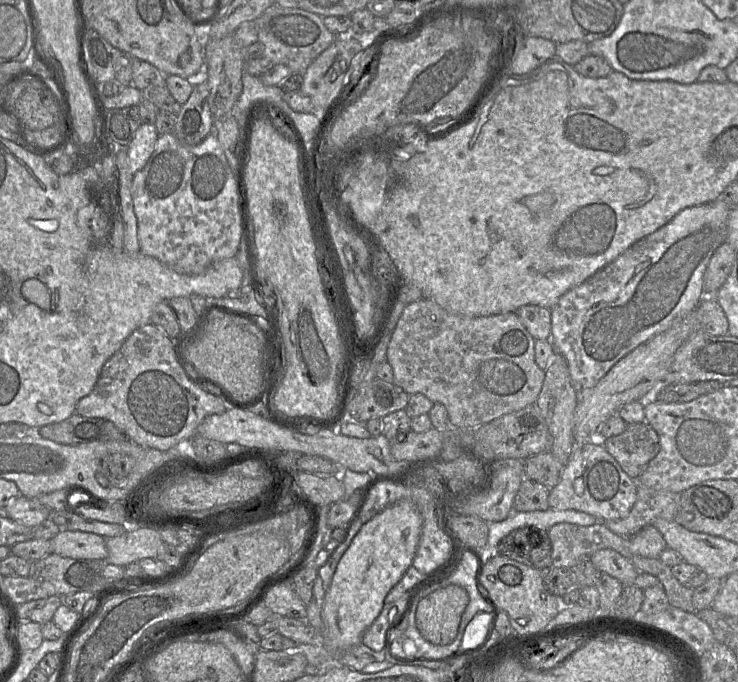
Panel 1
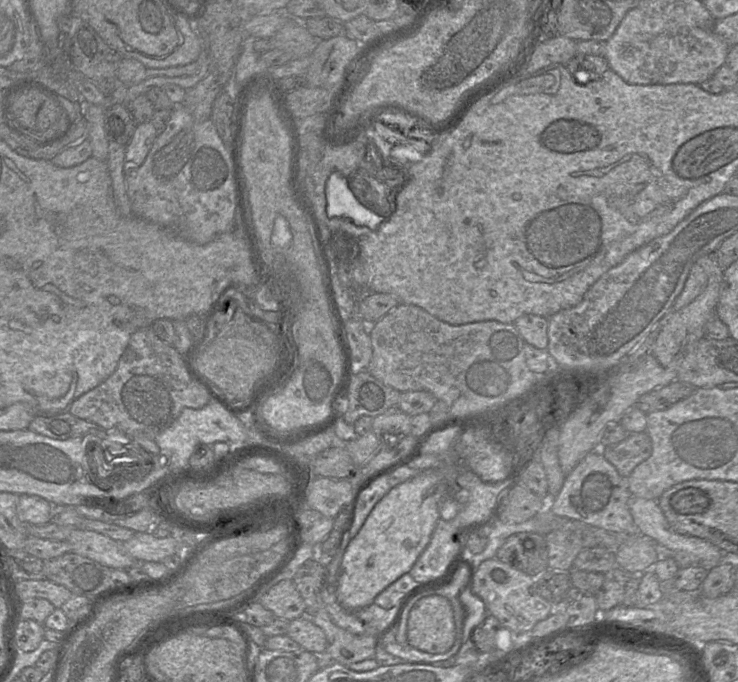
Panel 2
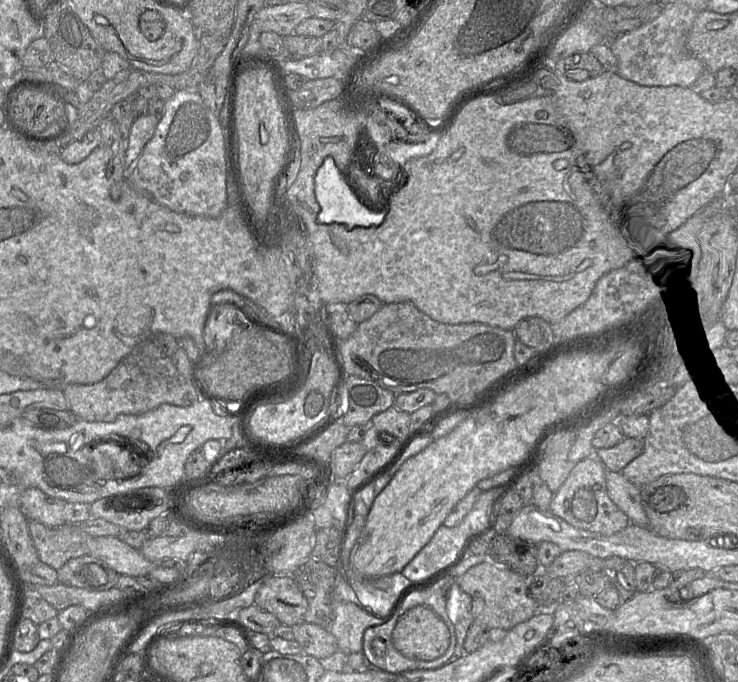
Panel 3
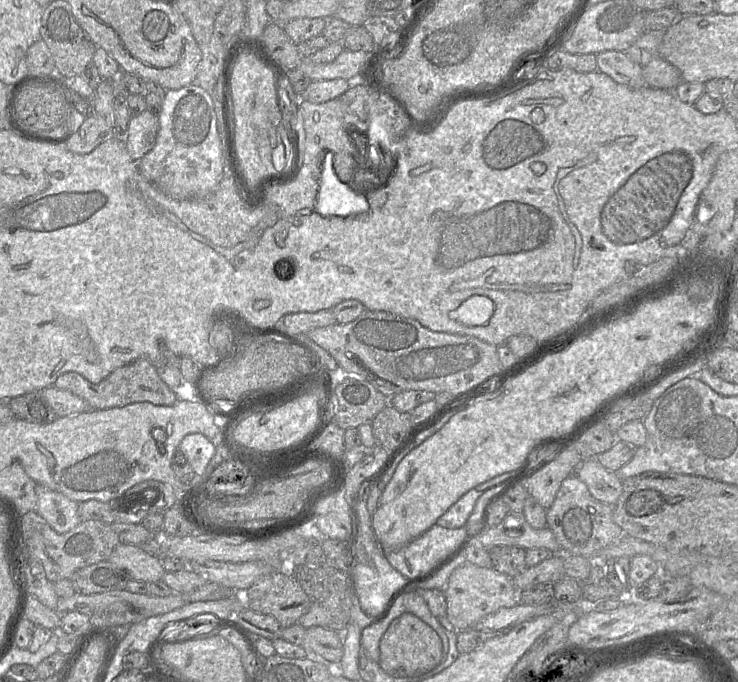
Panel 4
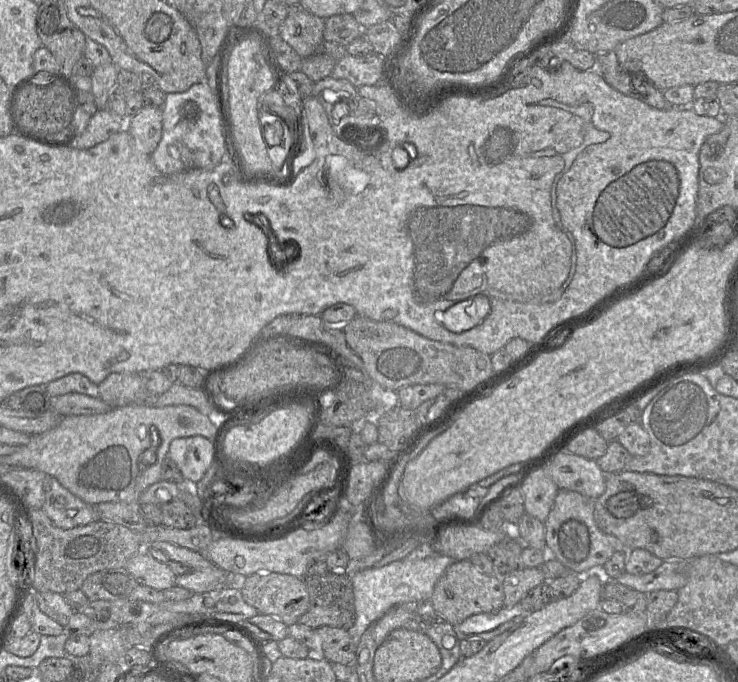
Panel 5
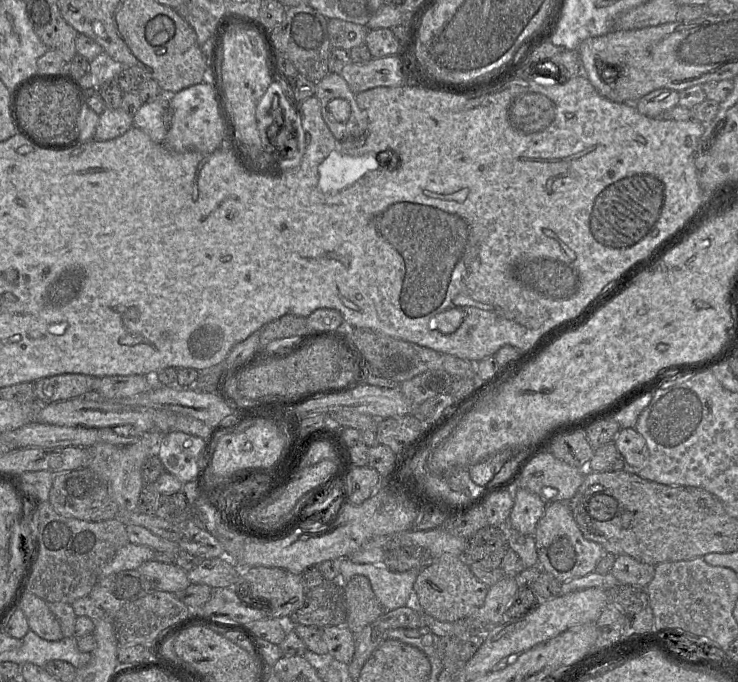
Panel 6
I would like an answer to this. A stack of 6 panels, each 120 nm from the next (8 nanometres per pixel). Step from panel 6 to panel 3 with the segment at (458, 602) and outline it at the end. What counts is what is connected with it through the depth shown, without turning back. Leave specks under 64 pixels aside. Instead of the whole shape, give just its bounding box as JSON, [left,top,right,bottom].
[458,560,540,631]

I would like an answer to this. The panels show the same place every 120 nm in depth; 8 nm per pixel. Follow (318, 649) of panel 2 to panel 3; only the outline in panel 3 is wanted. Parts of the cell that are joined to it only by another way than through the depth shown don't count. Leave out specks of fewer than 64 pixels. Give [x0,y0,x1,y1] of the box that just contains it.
[291,622,338,659]

